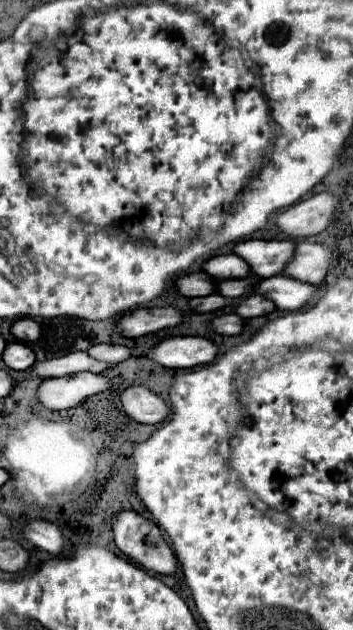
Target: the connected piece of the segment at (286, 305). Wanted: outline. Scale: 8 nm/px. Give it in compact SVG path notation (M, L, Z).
M277 274L259 282L259 294L273 300L279 310L301 310L313 298L315 292L317 286L293 280L287 274Z

